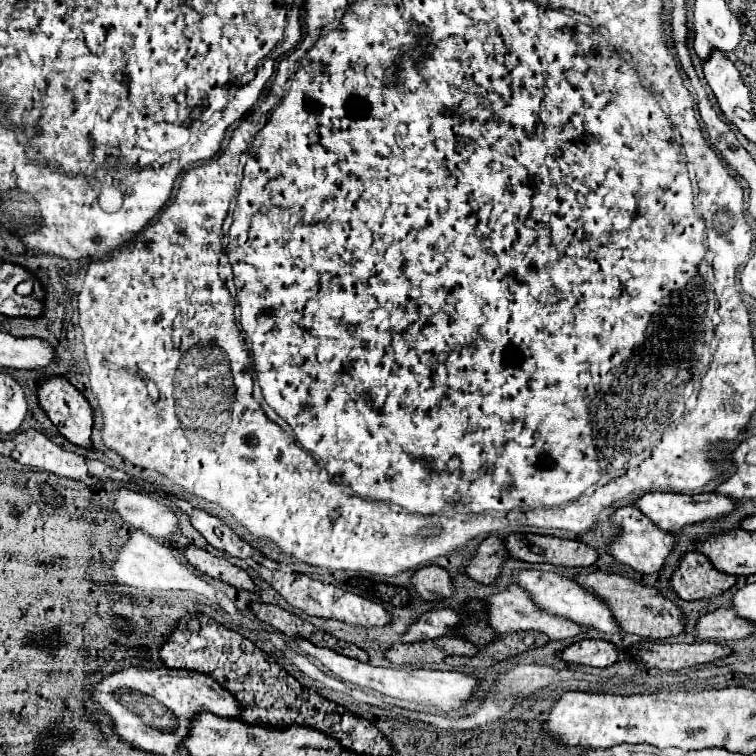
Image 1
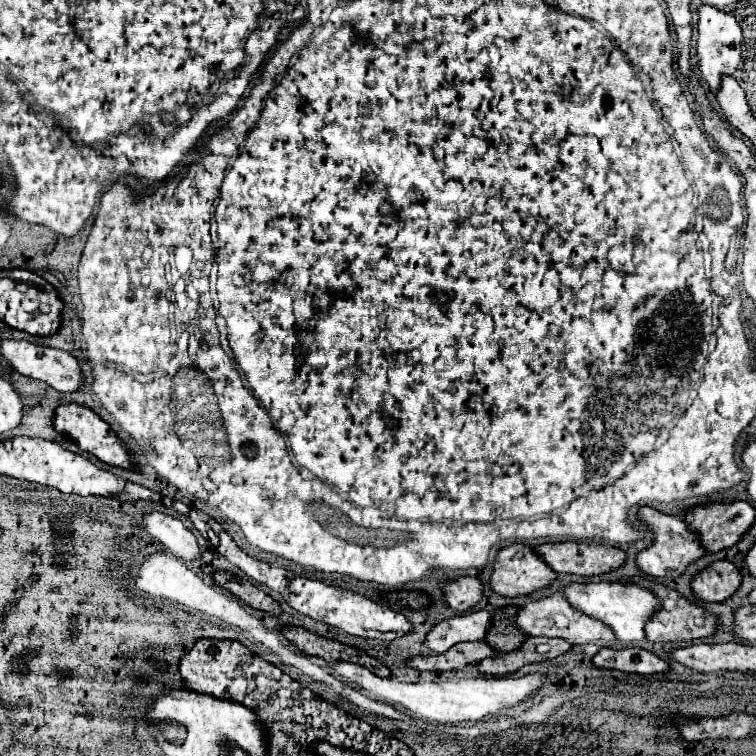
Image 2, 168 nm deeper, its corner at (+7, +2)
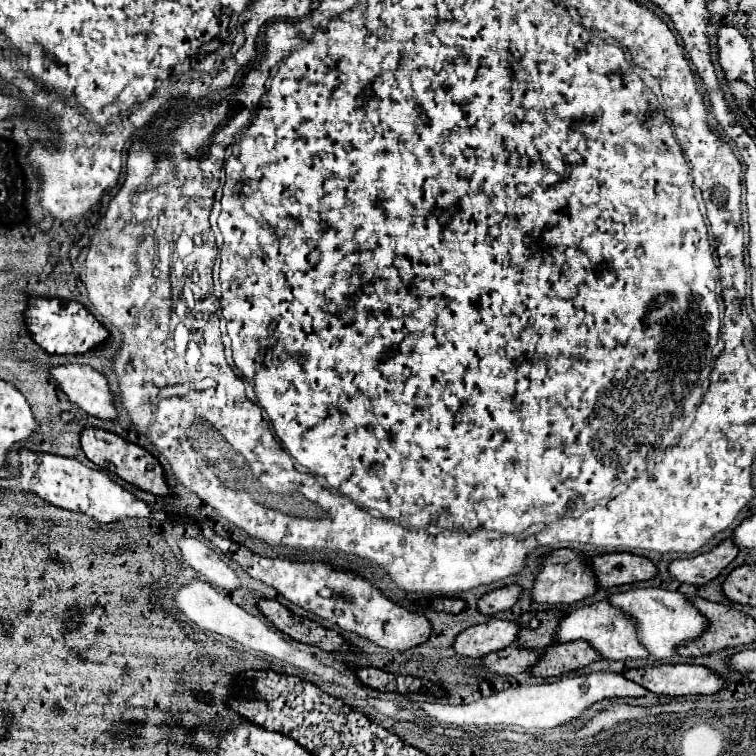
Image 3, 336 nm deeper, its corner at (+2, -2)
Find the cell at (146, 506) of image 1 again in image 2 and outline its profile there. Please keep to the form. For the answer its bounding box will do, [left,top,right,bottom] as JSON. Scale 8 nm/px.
[144,513,202,561]

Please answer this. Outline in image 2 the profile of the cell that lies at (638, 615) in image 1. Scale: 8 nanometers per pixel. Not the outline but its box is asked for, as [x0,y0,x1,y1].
[630,577,718,643]

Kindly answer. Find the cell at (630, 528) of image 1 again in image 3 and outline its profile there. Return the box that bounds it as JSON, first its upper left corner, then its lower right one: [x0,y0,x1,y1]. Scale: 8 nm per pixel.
[669,539,739,585]

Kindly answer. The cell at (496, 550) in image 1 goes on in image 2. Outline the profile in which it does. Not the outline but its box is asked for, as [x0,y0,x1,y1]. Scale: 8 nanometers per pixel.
[490,543,558,597]

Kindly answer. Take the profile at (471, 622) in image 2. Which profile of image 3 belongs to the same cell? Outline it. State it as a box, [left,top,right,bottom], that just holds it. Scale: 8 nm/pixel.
[453,619,517,657]

